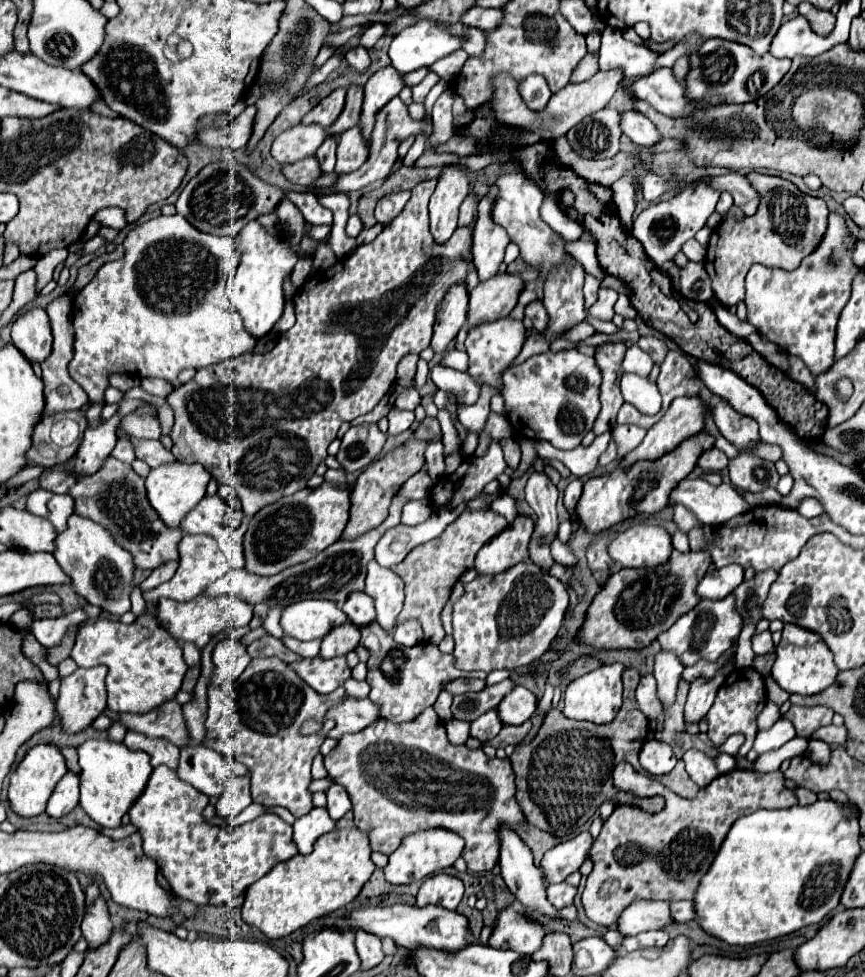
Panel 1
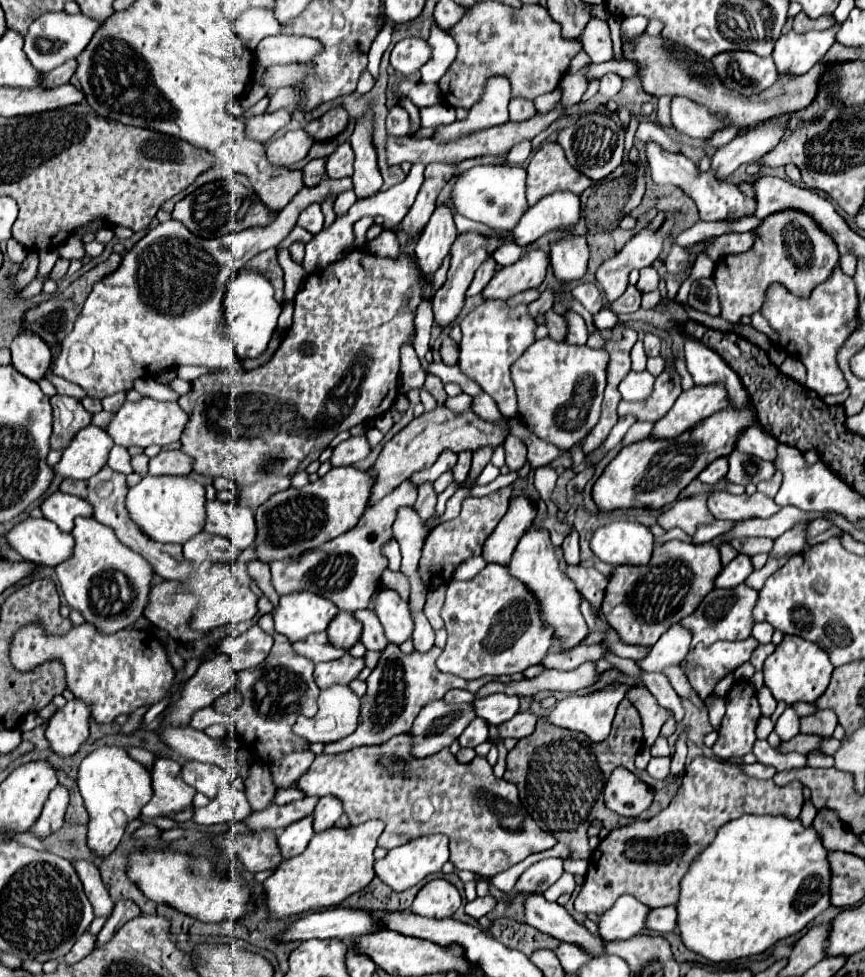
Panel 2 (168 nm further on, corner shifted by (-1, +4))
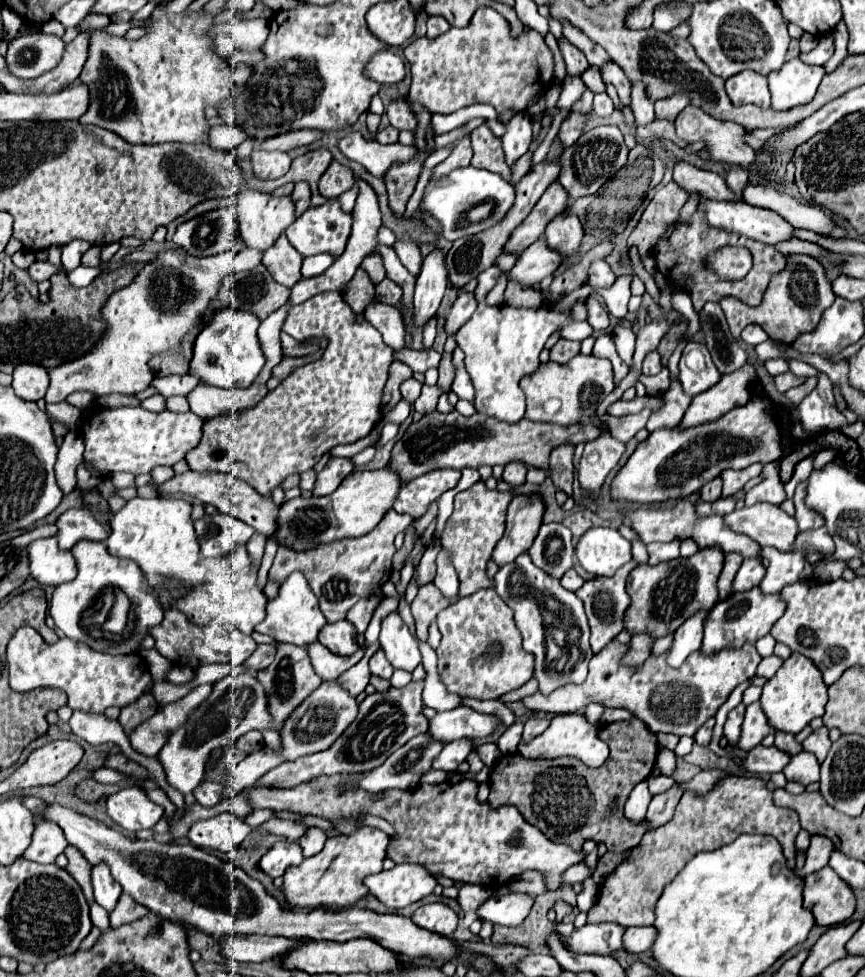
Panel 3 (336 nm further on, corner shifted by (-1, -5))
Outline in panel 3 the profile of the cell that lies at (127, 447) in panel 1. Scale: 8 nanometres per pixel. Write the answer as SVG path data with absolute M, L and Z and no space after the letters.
M116 472L116 474L110 474L108 478L112 480L112 484L114 484L116 488L134 486L134 476L132 476L132 474L126 474L126 472Z

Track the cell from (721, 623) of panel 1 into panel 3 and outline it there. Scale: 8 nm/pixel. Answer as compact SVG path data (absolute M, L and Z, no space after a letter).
M752 588L746 592L736 592L728 596L728 600L718 602L706 620L704 628L704 642L702 642L702 652L714 654L726 646L736 646L740 648L744 642L756 642L764 634L770 632L774 622L784 614L786 602L782 600L780 594L762 594L760 588Z

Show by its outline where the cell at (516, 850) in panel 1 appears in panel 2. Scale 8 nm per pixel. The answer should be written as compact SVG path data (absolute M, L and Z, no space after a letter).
M528 893L524 895L524 899L524 917L528 925L560 941L588 947L588 951L594 951L594 957L604 955L602 939L598 935L588 933L588 929L578 923L562 905L546 901L542 893Z

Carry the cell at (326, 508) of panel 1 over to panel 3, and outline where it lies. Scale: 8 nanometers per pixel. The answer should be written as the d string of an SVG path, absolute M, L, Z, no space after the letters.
M390 468L380 470L360 470L344 478L344 482L330 494L320 498L292 498L280 506L278 532L274 538L294 550L310 550L322 542L356 538L370 532L382 516L392 508L402 482Z

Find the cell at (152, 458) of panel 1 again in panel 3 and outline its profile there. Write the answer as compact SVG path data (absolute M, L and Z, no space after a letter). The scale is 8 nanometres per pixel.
M184 472L184 474L178 474L174 476L172 480L164 482L160 486L162 494L188 494L196 500L200 500L202 504L212 504L218 508L218 512L222 514L228 514L228 516L234 516L234 518L240 518L244 520L246 524L250 524L256 532L264 534L264 536L274 536L276 528L278 528L278 504L274 504L270 498L266 496L260 496L250 484L230 476L230 474L216 474L216 472Z

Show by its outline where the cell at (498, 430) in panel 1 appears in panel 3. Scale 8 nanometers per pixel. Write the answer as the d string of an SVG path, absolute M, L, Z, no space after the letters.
M482 480L476 482L472 488L456 494L454 512L442 530L440 542L442 542L442 548L448 550L452 556L452 564L460 578L462 598L470 596L482 588L494 588L494 580L486 576L486 562L492 556L496 542L504 534L506 506L510 504L510 500L512 500L510 492L488 490Z

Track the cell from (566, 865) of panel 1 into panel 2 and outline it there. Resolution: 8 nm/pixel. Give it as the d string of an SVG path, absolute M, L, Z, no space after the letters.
M542 859L530 865L510 891L510 897L518 893L544 893L564 873L564 859Z

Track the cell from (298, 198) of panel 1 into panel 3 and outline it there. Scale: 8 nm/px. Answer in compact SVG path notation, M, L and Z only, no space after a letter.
M328 200L326 204L322 204L318 208L308 208L294 224L290 224L286 228L286 236L288 236L290 244L302 256L314 256L314 254L328 252L330 256L338 258L346 248L346 242L350 238L350 230L352 230L352 216L340 208L338 200Z

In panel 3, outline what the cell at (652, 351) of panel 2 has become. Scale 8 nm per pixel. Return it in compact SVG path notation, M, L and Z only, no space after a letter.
M650 352L644 362L642 362L642 374L646 376L654 376L662 370L662 362L660 362L660 354L658 352Z

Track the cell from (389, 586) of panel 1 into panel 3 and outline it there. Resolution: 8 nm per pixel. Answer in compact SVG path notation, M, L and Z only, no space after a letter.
M396 612L384 618L380 644L392 668L412 672L420 664L418 640L414 640L410 628L402 622L402 618Z

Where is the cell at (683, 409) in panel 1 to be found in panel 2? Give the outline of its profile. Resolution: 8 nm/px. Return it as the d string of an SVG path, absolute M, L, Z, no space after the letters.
M704 385L692 387L684 391L674 403L674 407L654 423L650 437L654 439L670 439L678 437L696 423L704 421L706 417L722 411L728 407L728 395L722 385Z

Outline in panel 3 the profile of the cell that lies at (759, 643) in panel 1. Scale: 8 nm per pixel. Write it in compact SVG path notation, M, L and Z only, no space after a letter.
M768 656L768 658L762 658L762 662L760 662L760 666L758 666L758 670L756 670L756 676L764 676L764 678L770 678L770 676L774 676L776 674L776 670L782 666L782 658L778 658L778 656Z

